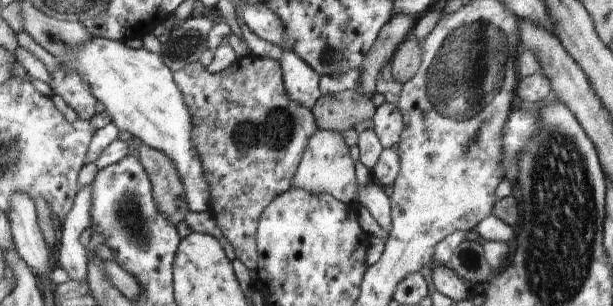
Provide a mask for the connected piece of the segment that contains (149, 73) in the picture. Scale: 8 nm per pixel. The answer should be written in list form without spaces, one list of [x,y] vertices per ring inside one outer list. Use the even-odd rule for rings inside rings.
[[[94,37],[92,42],[88,40],[80,44],[80,48],[74,48],[68,56],[60,56],[57,60],[63,71],[74,70],[84,82],[88,82],[92,96],[104,104],[104,111],[119,131],[130,132],[136,141],[164,152],[172,160],[184,186],[189,211],[210,211],[211,187],[204,178],[204,166],[192,142],[191,111],[176,83],[174,72],[159,54],[144,49],[133,50],[124,43]]]

